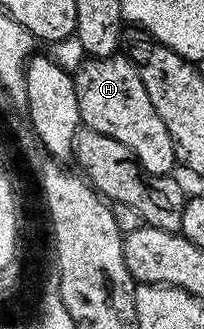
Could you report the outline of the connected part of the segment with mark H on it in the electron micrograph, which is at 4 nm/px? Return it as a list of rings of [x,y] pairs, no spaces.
[[[119,53],[104,59],[84,58],[73,78],[77,89],[79,122],[86,130],[105,133],[105,137],[121,141],[121,145],[135,154],[135,160],[150,175],[170,175],[176,170],[173,137],[169,137],[165,121],[157,117],[157,109],[153,109],[153,101],[149,101],[149,93],[145,93],[145,85],[141,85],[141,77],[130,58]]]

